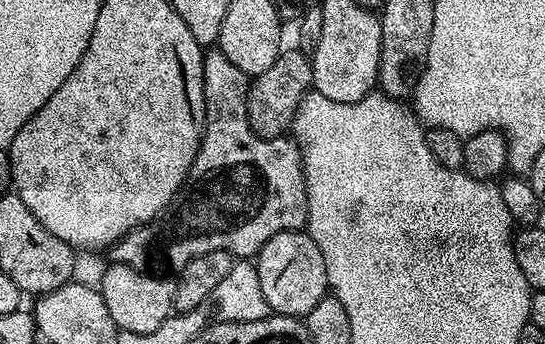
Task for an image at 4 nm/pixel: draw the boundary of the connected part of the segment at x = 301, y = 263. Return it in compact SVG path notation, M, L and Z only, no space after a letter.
M306 231L274 235L261 247L254 264L269 310L281 317L307 318L308 313L314 311L314 307L318 307L318 303L329 292L322 251L318 251L318 243L314 243Z

